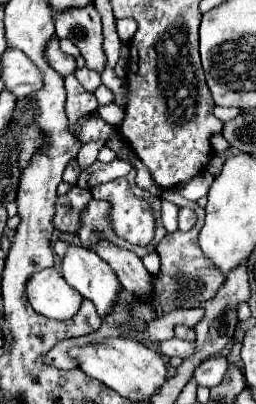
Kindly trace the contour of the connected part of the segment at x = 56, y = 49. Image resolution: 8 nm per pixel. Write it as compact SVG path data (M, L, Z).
M56 37L50 41L50 47L46 47L46 59L50 59L50 67L54 71L58 71L62 77L66 77L66 75L76 71L76 59L66 55L66 53L62 53Z

